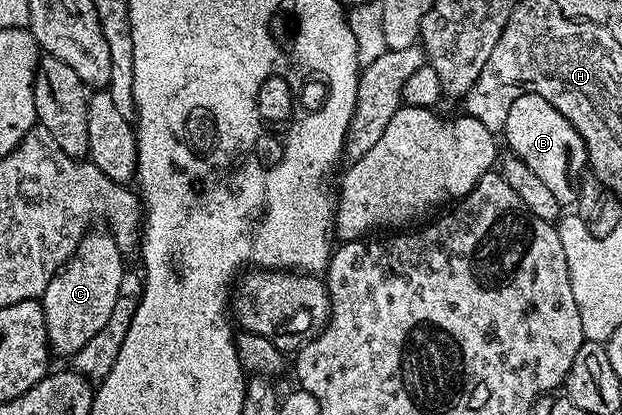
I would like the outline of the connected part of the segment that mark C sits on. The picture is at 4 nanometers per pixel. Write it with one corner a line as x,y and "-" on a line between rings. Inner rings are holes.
89,230
80,239
80,245
76,247
71,258
64,263
63,268
56,273
56,277
46,286
42,303
44,306
44,317
46,318
46,334
48,335
48,346
53,353
56,352
65,358
71,358
76,352
85,346
94,335
106,325
110,314
113,313
114,304
118,299
118,289
121,287
122,276
126,271
126,265
122,257
122,250
116,244
116,239
107,230

